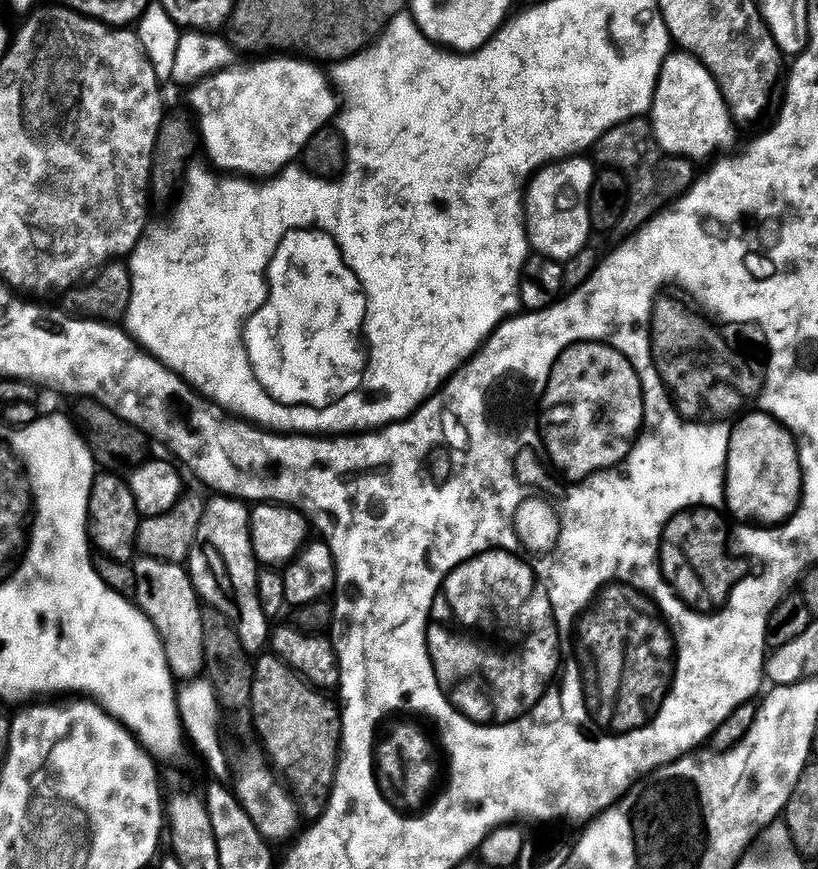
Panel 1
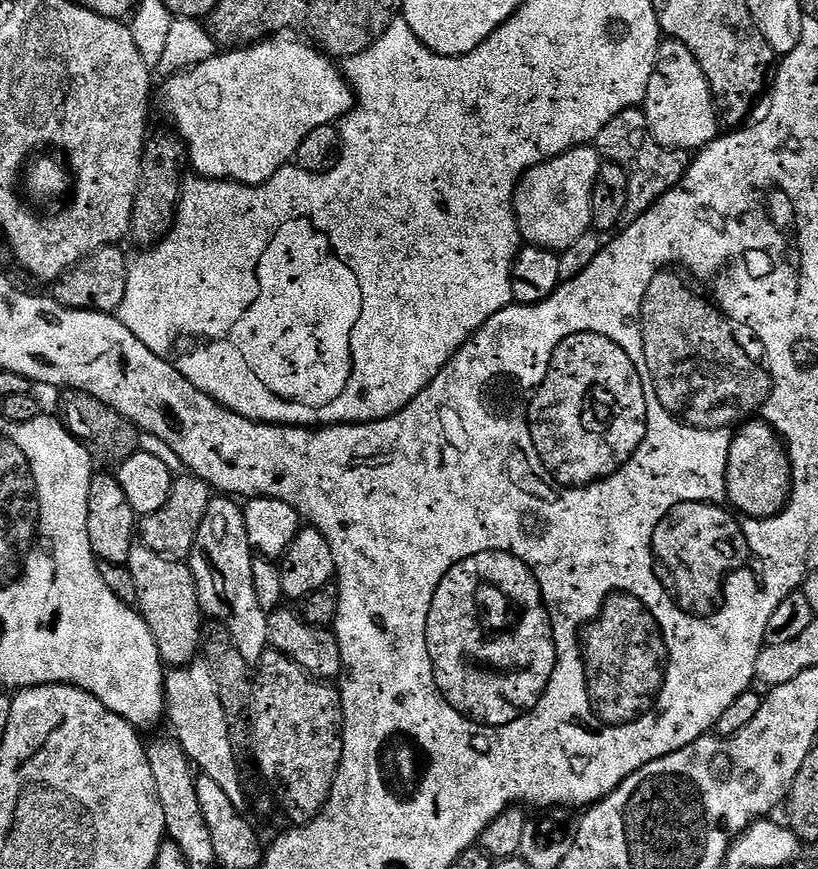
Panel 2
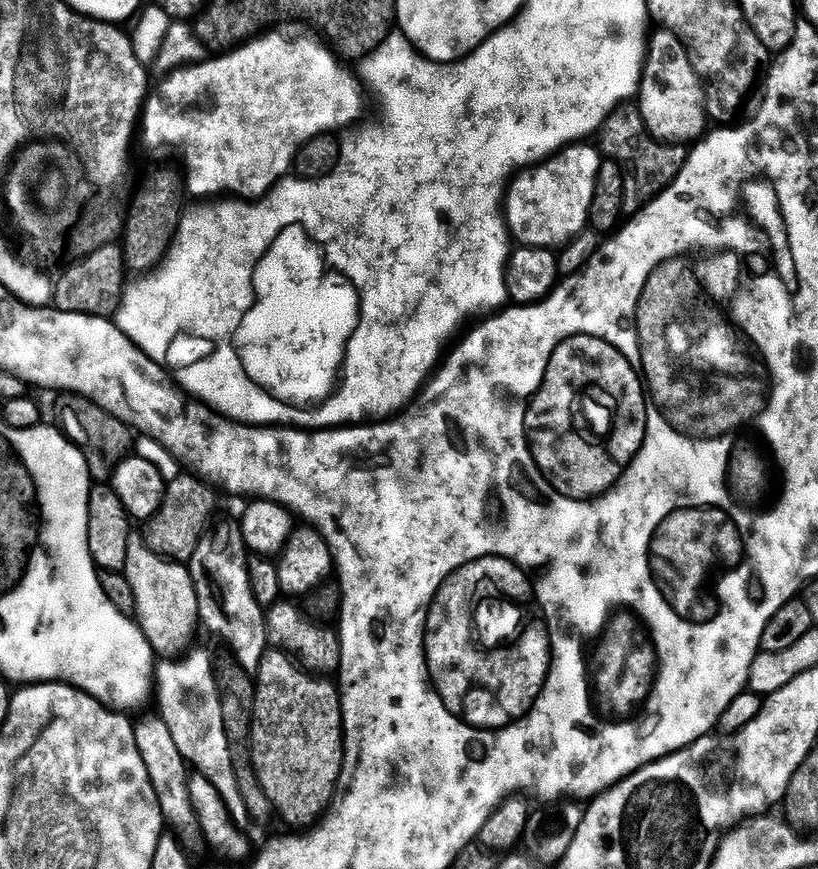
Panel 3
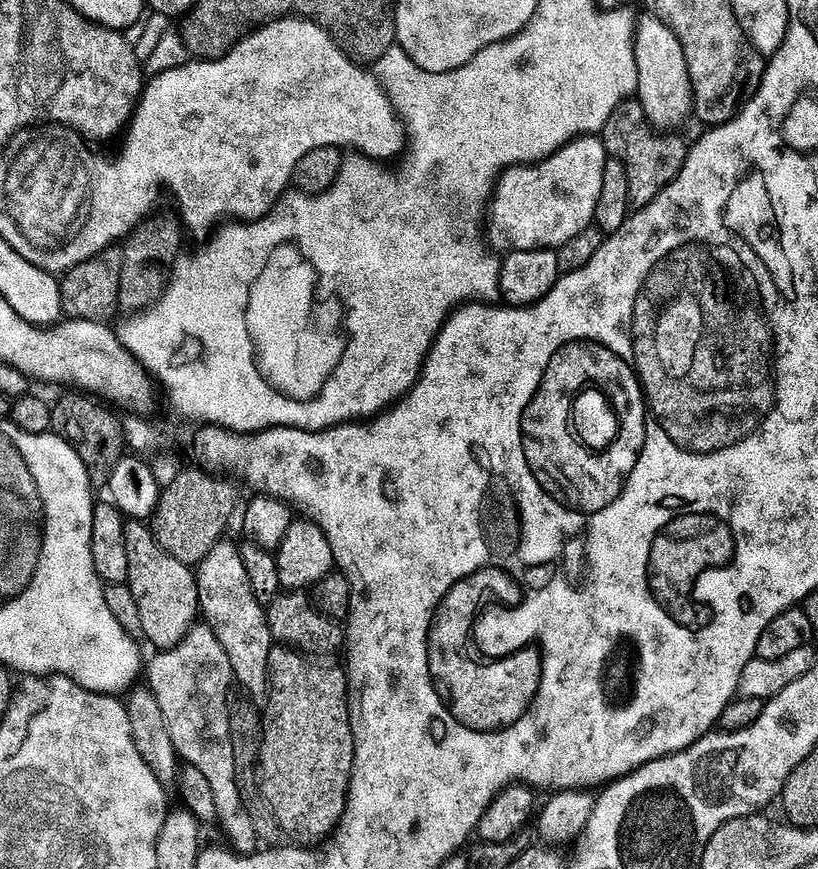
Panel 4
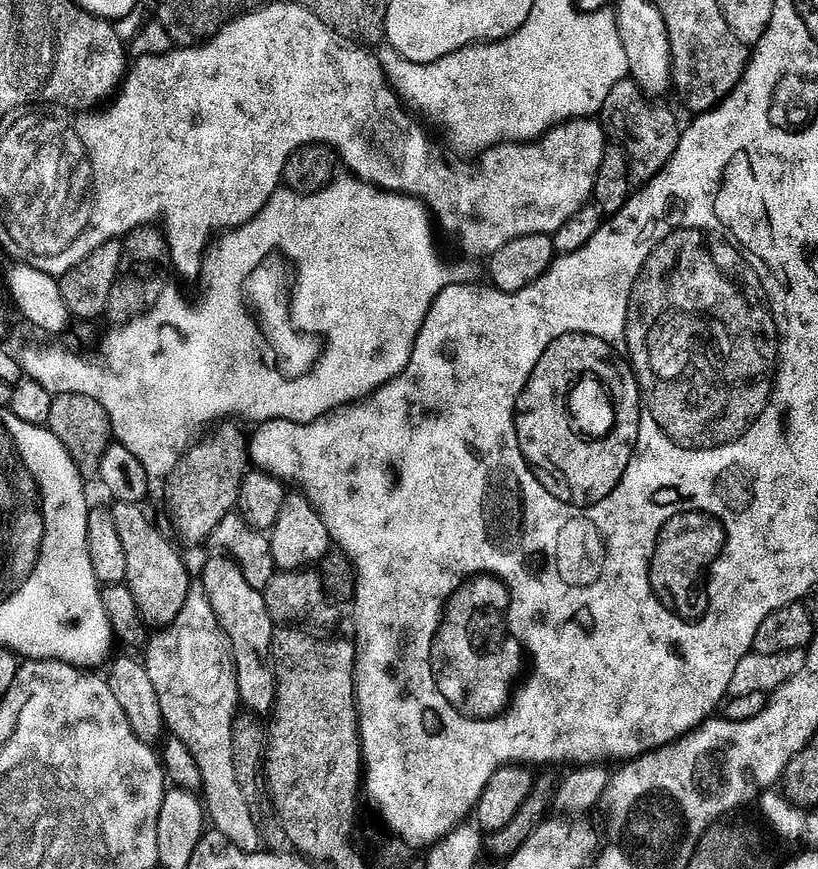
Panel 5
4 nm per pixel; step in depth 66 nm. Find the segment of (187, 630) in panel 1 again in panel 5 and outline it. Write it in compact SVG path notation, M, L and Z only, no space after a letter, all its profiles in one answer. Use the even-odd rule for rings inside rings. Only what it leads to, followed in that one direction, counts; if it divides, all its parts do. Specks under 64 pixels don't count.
M113 503L110 511L114 518L114 526L118 526L118 534L122 538L122 550L126 550L126 585L133 592L134 600L138 604L141 618L149 629L163 630L182 614L182 606L186 606L188 591L194 587L194 580L188 577L188 568L182 557L176 553L176 548L156 529L156 524L143 512L139 504Z

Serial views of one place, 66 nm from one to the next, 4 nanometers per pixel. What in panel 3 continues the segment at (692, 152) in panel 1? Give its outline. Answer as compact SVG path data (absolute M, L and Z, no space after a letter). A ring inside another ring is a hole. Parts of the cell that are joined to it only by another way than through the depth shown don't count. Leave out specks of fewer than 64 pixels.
M656 30L651 33L648 42L648 52L644 57L644 77L640 80L640 90L638 93L638 107L650 134L657 140L665 142L696 142L705 135L706 127L709 123L708 114L704 110L706 99L706 88L702 83L699 74L694 70L694 66L688 57L688 51L684 49L684 44L673 32L667 30Z

